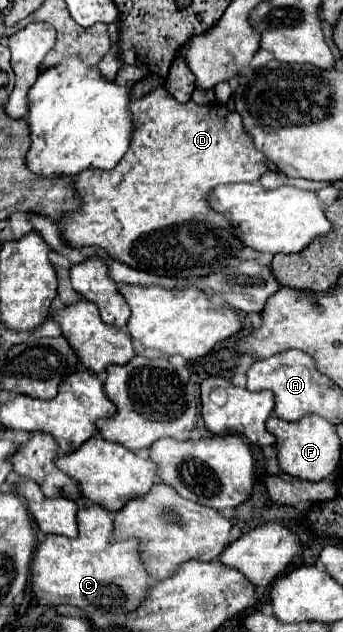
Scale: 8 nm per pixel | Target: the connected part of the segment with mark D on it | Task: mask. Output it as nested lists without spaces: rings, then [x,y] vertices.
[[[157,88],[131,102],[131,112],[135,118],[135,130],[131,146],[119,164],[111,170],[89,168],[77,176],[75,188],[83,198],[83,206],[77,214],[71,214],[61,222],[65,242],[77,248],[99,246],[113,260],[167,278],[185,280],[215,274],[215,270],[223,270],[223,266],[233,266],[237,262],[235,254],[245,246],[235,238],[231,222],[211,208],[207,196],[219,184],[257,182],[271,170],[265,154],[255,150],[239,114],[227,110],[225,104],[219,102],[209,106],[199,106],[193,100],[179,104],[165,88]]]

